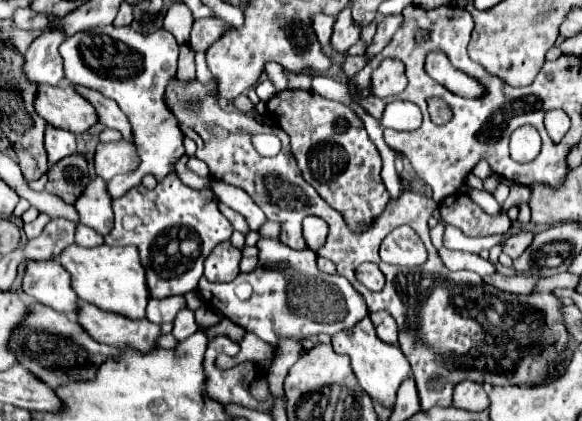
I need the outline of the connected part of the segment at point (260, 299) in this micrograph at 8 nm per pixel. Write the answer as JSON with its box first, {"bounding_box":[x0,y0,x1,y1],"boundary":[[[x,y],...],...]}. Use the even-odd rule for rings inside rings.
{"bounding_box":[197,217,367,349],"boundary":[[[307,217],[307,249],[305,251],[293,251],[291,247],[283,245],[279,239],[261,237],[255,243],[255,247],[259,249],[257,269],[253,269],[251,273],[239,273],[229,283],[211,283],[205,277],[201,277],[197,289],[205,303],[219,309],[227,319],[241,325],[247,333],[255,333],[259,339],[269,343],[273,349],[277,349],[277,343],[281,337],[301,341],[301,339],[307,339],[319,333],[333,335],[339,329],[351,329],[357,321],[361,321],[367,315],[367,305],[361,293],[345,277],[325,275],[317,269],[315,249],[323,245],[325,237],[327,237],[327,223],[319,217]]]}

